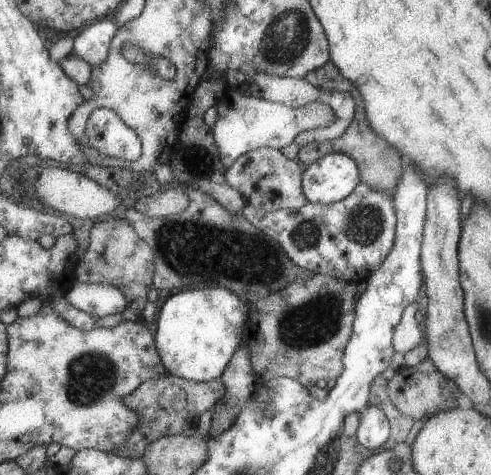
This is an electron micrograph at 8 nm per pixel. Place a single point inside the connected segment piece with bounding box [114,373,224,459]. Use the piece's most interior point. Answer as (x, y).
(167, 405)

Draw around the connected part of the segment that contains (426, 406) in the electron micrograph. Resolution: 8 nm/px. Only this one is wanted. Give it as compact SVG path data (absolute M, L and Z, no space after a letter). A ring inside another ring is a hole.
M428 356L415 366L403 366L396 371L391 379L386 381L386 389L394 407L403 416L420 422L437 414L439 411L457 407L457 398L463 399L458 386L455 386L452 380L445 378Z

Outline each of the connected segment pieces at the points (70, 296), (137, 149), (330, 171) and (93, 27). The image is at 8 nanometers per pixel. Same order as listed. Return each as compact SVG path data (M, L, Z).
M73 282L67 290L66 299L71 306L85 311L95 319L121 313L128 304L127 298L117 287L99 282Z
M106 108L91 112L84 135L88 138L89 146L105 158L131 162L142 151L135 131L123 124L115 112Z
M327 153L303 166L302 191L307 202L328 205L345 198L361 182L357 167L345 153Z
M106 19L86 24L74 33L71 52L87 61L91 68L99 66L106 59L111 37L119 27L119 23Z

